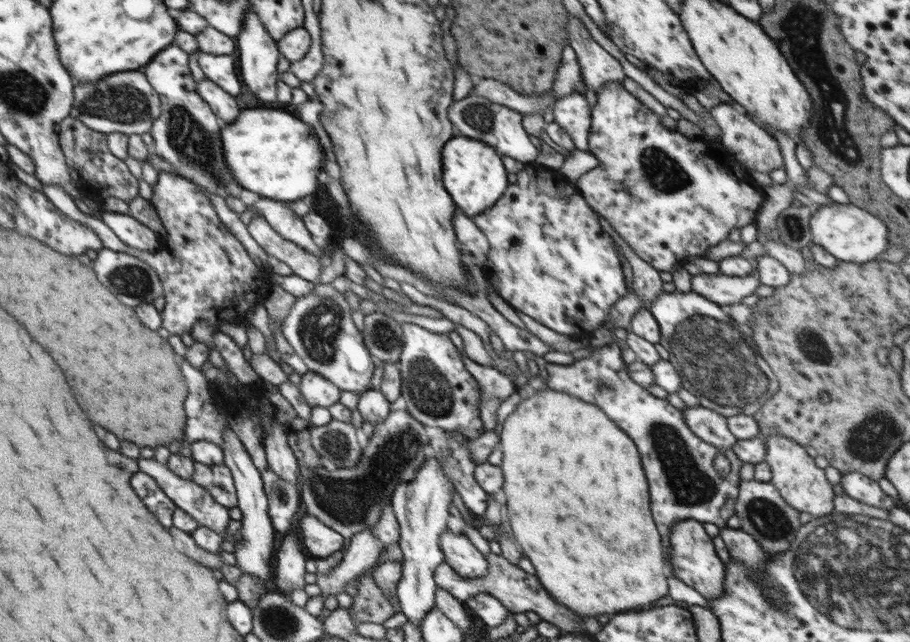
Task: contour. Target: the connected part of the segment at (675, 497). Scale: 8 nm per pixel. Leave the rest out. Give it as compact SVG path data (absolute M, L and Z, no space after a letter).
M617 343L598 348L587 358L570 365L546 363L548 388L594 403L634 441L641 454L646 478L650 482L652 516L668 548L670 529L678 521L710 522L721 529L735 515L741 481L742 462L732 449L719 450L696 436L685 423L680 410L664 398L656 398L648 389L629 377Z

